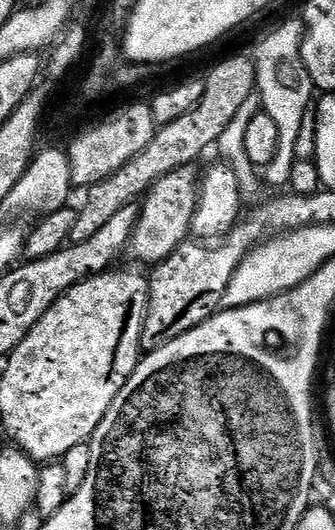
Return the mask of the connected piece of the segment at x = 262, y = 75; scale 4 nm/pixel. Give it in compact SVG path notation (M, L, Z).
M299 17L288 18L277 30L272 30L256 46L254 61L256 63L256 89L259 105L263 113L274 120L278 127L278 148L274 160L266 167L268 182L272 186L288 186L290 168L296 163L294 150L298 134L302 130L302 118L313 103L314 87L310 80L310 72L306 72L306 64L302 64L302 40L304 39L304 23Z

